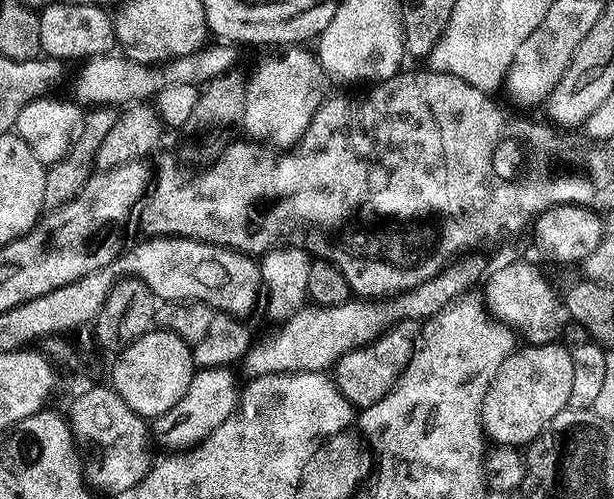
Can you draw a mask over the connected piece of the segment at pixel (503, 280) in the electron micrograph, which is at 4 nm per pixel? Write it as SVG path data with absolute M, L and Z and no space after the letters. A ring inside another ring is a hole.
M524 258L503 264L490 272L482 296L489 316L532 346L545 346L556 341L564 333L566 324L572 321L564 299L541 272L538 265Z

